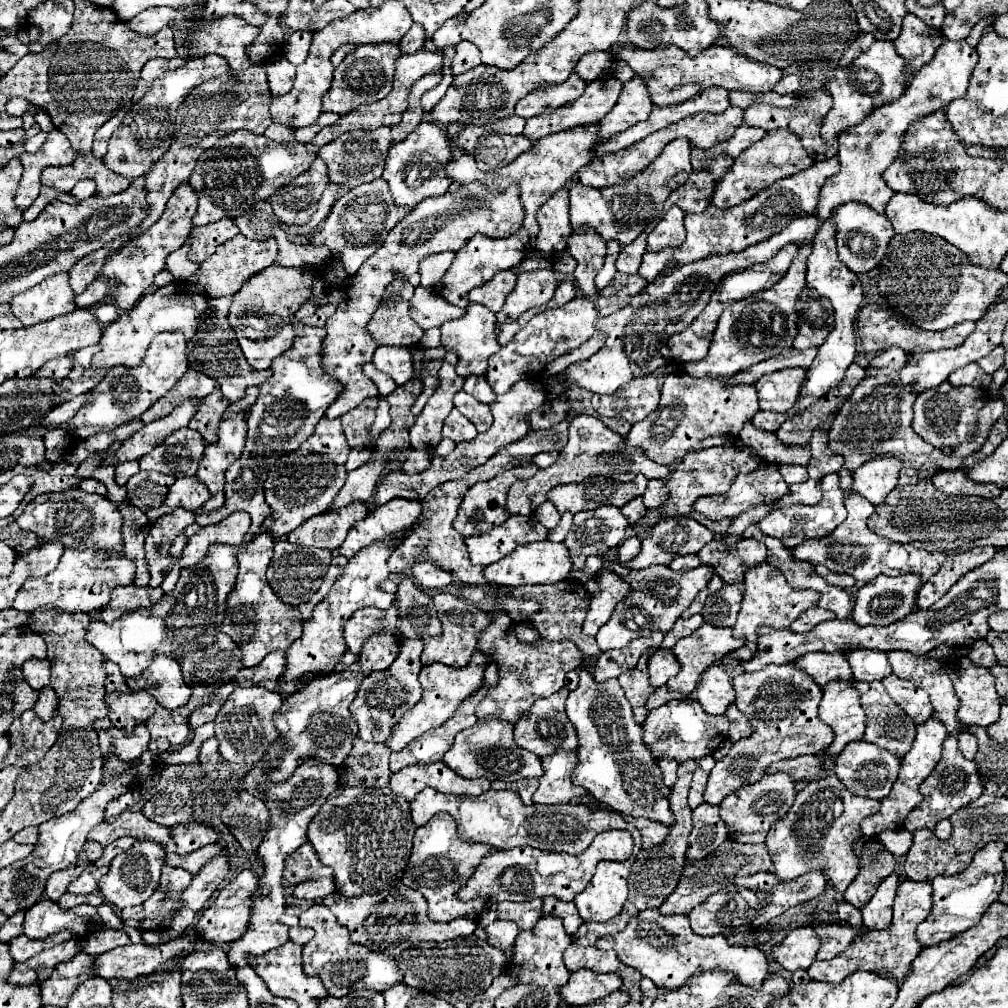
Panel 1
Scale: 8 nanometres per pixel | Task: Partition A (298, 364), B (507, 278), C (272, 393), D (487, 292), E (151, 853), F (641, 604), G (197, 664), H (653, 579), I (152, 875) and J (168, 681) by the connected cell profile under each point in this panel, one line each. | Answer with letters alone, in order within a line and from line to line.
A C
B D
E I
F H
G
J

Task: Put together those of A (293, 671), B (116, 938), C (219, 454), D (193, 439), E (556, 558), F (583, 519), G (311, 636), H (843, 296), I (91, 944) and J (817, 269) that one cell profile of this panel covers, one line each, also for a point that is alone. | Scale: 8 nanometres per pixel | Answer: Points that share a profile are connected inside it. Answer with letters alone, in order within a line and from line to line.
A G
B I
C
D
E
F
H J

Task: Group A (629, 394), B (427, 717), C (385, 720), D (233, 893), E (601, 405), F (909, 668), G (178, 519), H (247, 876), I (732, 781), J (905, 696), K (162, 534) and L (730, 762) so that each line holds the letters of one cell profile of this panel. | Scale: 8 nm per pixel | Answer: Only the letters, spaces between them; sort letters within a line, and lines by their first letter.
A E
B
C
D H
F
G K
I L
J

